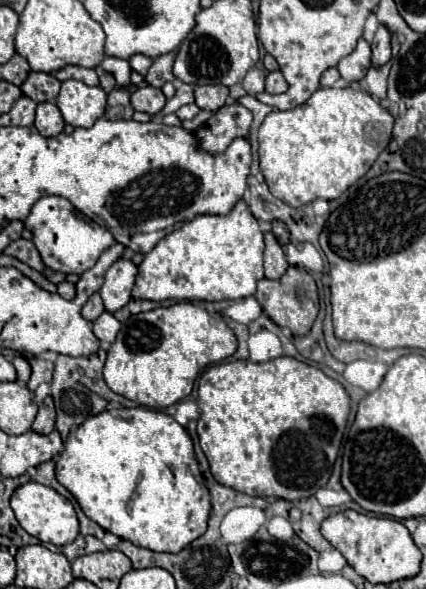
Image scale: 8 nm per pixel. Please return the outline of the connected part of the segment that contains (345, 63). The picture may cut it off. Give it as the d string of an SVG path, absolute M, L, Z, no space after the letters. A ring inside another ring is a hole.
M359 38L357 48L355 48L349 56L341 58L339 64L337 64L339 74L341 74L347 82L357 82L357 80L361 80L363 74L365 74L369 68L371 68L371 48L369 48L369 44L367 44L363 38Z

